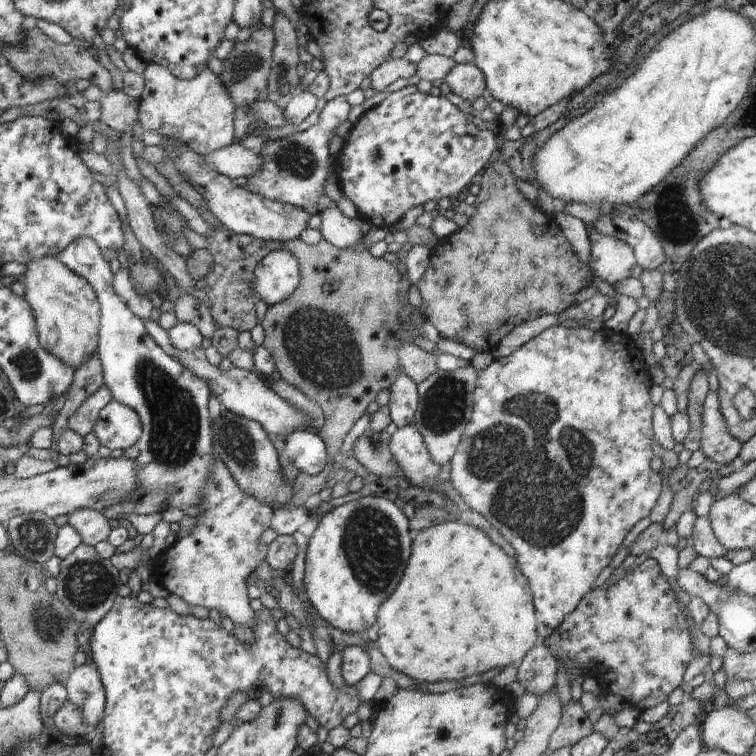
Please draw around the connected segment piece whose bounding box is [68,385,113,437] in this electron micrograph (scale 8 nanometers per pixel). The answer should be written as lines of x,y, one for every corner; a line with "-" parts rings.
102,385
93,395
90,395
83,405
80,405
72,416
68,419
68,428
72,429
76,434
85,437
88,433
92,433
99,412
113,398
106,386

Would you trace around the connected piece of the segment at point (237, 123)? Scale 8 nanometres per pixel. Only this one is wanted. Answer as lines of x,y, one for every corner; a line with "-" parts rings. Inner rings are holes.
258,98
243,107
235,107
233,143
239,142
260,123
264,123
266,128
288,125
283,109
266,98

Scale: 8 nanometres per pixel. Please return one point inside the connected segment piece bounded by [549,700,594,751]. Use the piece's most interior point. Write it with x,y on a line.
574,725

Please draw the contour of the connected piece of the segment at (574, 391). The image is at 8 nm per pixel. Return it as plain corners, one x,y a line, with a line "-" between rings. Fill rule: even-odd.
558,324
543,330
510,355
495,359
487,368
479,370
473,392
474,404
471,420
464,429
462,440
454,456
449,460
449,481
469,509
484,516
514,548
515,559
532,590
535,629
539,641
562,627
565,616
578,606
587,592
590,592
600,572
612,562
612,557
618,548
622,547
624,537
634,528
636,522
649,516
650,510
654,508
662,492
662,479
650,465
655,455
652,451
654,437
652,419
655,406
650,401
649,391
652,384
642,350
636,346
636,340
626,332
604,336
588,327
572,328

